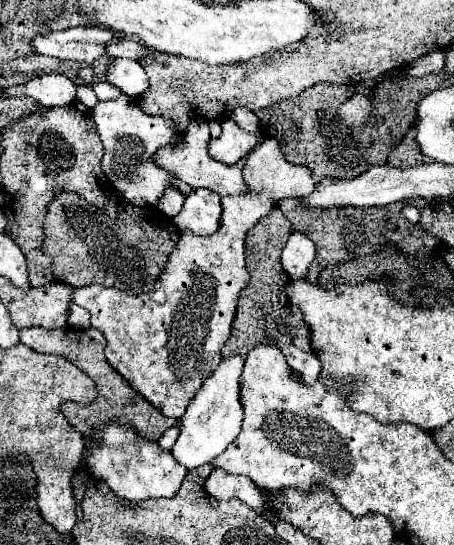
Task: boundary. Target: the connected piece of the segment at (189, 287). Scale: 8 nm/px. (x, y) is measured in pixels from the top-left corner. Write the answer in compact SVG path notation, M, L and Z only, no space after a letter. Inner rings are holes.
M265 139L245 161L243 179L251 189L245 195L223 197L223 217L221 229L207 237L197 237L189 231L181 233L181 239L167 261L165 271L155 281L155 287L145 295L127 295L123 291L115 291L103 285L87 285L75 289L73 301L79 307L85 307L91 313L91 325L99 329L105 339L105 355L107 361L129 381L133 389L137 389L153 407L157 407L163 415L179 419L193 395L199 391L207 375L215 371L221 363L221 349L231 335L231 323L235 319L237 297L249 283L249 271L245 269L245 235L247 231L271 211L285 197L305 197L315 189L313 173L307 165L289 163L283 159L279 151L277 139Z

